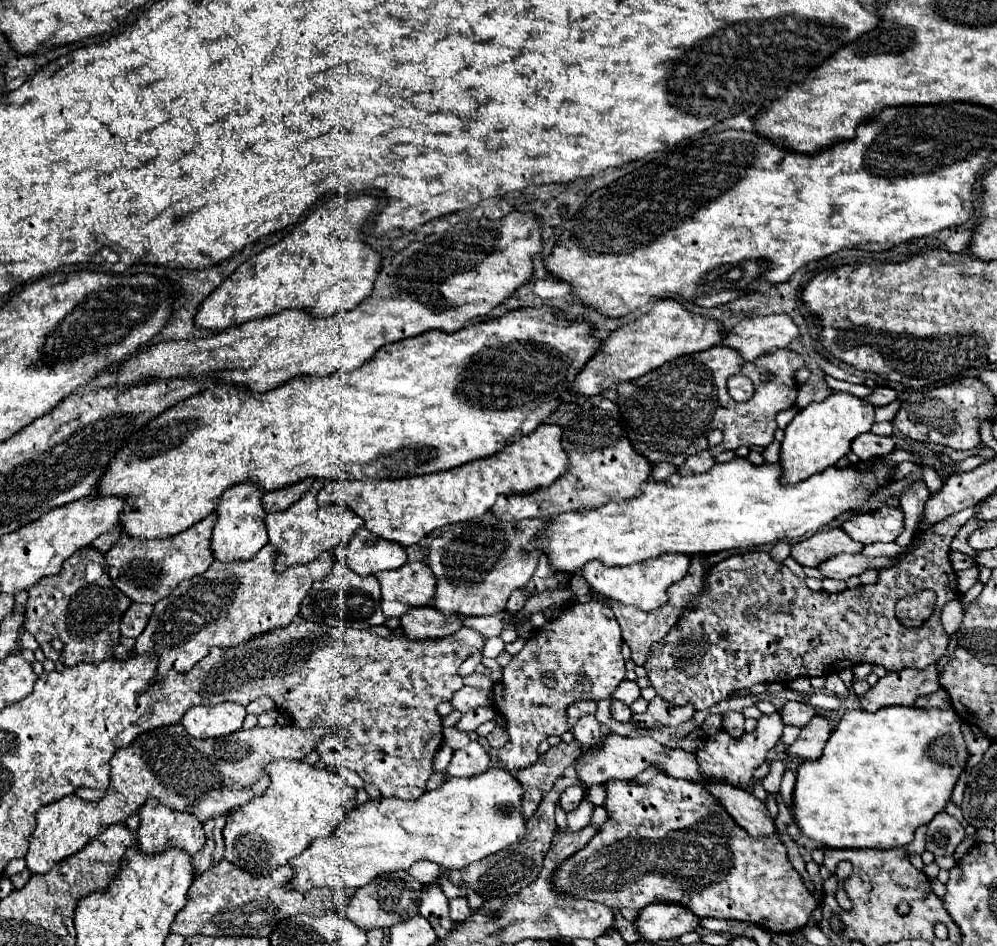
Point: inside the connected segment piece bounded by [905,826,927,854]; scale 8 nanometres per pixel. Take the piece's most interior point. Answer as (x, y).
(918, 845)

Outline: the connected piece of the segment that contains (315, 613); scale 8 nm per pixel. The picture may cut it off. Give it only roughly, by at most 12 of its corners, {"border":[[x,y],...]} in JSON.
{"border":[[337,562],[301,602],[305,620],[385,622],[377,578]]}

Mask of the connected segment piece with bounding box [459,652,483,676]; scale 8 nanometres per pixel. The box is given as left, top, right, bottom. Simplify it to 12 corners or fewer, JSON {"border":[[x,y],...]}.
{"border":[[475,652],[461,664],[459,674],[475,672],[483,658],[483,652]]}

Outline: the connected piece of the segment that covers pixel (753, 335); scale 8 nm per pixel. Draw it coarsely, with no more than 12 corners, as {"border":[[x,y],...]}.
{"border":[[791,316],[741,320],[723,340],[745,360],[799,338]]}

